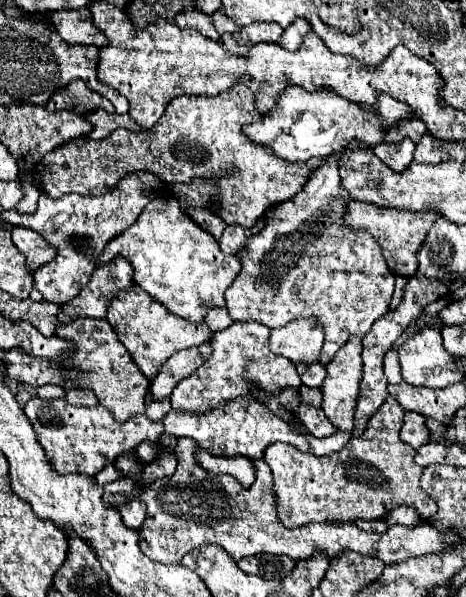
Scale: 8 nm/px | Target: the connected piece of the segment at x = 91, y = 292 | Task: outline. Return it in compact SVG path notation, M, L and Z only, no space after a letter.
M122 257L114 259L112 263L98 265L80 295L66 305L60 305L58 323L68 323L82 317L104 319L106 309L110 301L118 295L118 291L132 285L132 275L132 265Z

